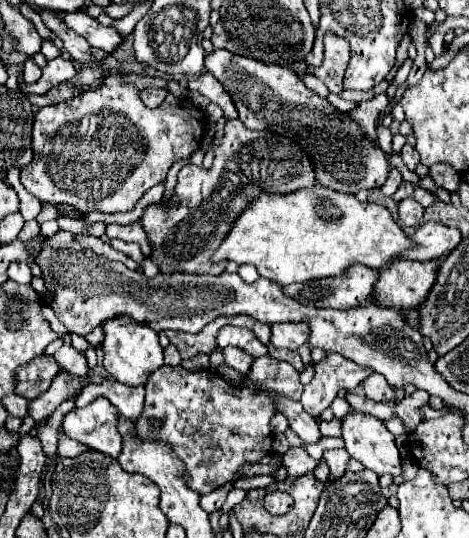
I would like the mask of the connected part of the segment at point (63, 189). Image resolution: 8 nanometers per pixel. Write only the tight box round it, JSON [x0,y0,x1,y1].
[20,73,208,213]

